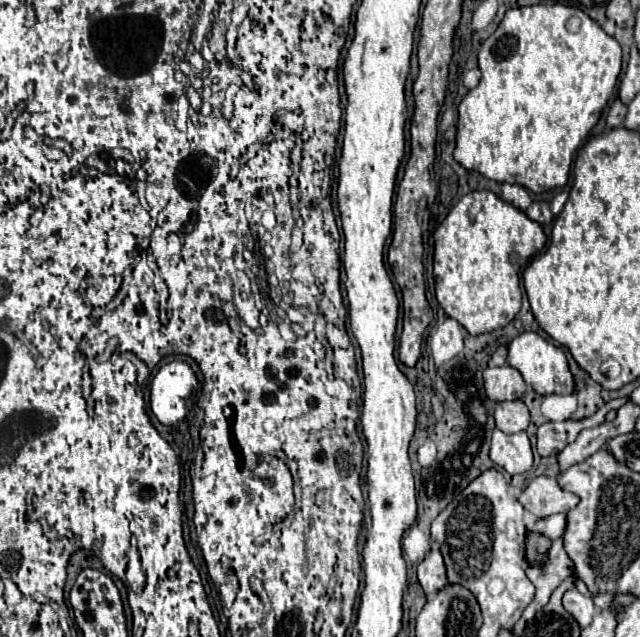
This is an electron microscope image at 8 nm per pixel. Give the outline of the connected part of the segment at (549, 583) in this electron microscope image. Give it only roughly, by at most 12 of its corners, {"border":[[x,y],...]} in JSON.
{"border":[[562,537],[554,539],[544,565],[528,567],[536,587],[524,621],[548,603],[552,591],[572,573],[574,563]]}

